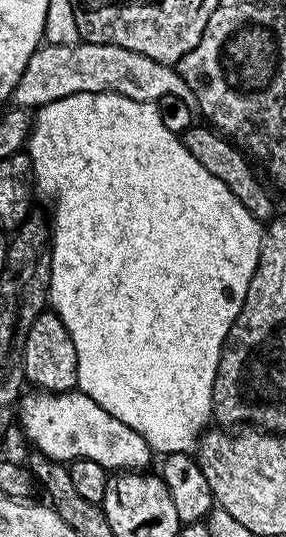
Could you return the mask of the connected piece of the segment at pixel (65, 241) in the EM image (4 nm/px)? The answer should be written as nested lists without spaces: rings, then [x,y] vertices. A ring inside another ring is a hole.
[[[76,93],[67,99],[55,99],[55,103],[47,103],[36,110],[35,116],[32,118],[32,129],[27,142],[27,152],[33,164],[33,180],[36,192],[40,196],[42,193],[47,200],[53,201],[53,217],[51,213],[53,258],[51,259],[51,283],[49,284],[48,304],[51,306],[52,312],[56,313],[57,317],[63,321],[63,327],[67,327],[67,331],[71,335],[71,343],[75,343],[77,389],[90,396],[95,403],[103,407],[103,410],[115,416],[120,422],[125,423],[127,427],[134,428],[146,440],[154,454],[196,454],[197,446],[213,416],[213,388],[215,387],[215,375],[219,367],[219,359],[221,358],[221,349],[225,345],[227,335],[231,331],[231,327],[247,299],[247,287],[251,283],[251,275],[255,275],[255,267],[259,263],[259,251],[261,250],[261,239],[263,236],[262,222],[257,221],[255,215],[251,215],[251,211],[247,211],[247,207],[243,207],[243,203],[239,203],[239,199],[235,199],[232,191],[219,179],[215,179],[215,175],[211,175],[211,171],[207,171],[207,167],[203,167],[203,163],[199,163],[199,159],[195,159],[195,155],[191,155],[191,151],[187,151],[187,147],[181,142],[178,134],[167,131],[167,127],[163,127],[163,119],[159,119],[159,111],[156,104],[152,101],[127,99],[118,93]]]

